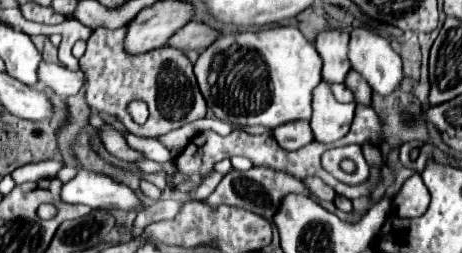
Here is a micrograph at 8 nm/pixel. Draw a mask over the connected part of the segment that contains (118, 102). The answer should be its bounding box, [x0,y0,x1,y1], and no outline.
[79,26,207,138]

